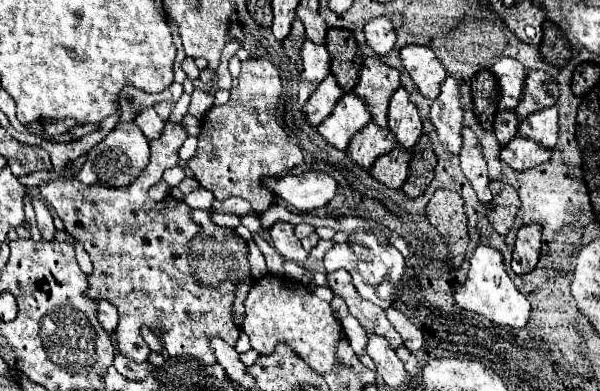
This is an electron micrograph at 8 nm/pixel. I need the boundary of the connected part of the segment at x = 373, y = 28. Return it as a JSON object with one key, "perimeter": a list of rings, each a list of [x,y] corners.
{"perimeter":[[[376,17],[364,25],[364,37],[366,45],[376,53],[376,55],[388,55],[394,49],[396,33],[392,23],[386,17]]]}

